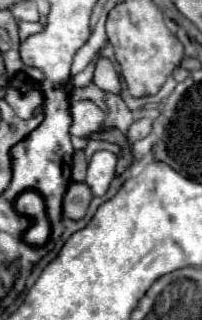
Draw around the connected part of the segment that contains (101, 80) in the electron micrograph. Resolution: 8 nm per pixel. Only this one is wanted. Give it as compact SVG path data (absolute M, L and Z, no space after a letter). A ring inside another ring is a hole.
M99 58L99 60L97 60L93 84L99 86L103 92L109 92L109 94L119 94L119 92L121 92L119 74L115 72L113 64L111 64L107 58Z

